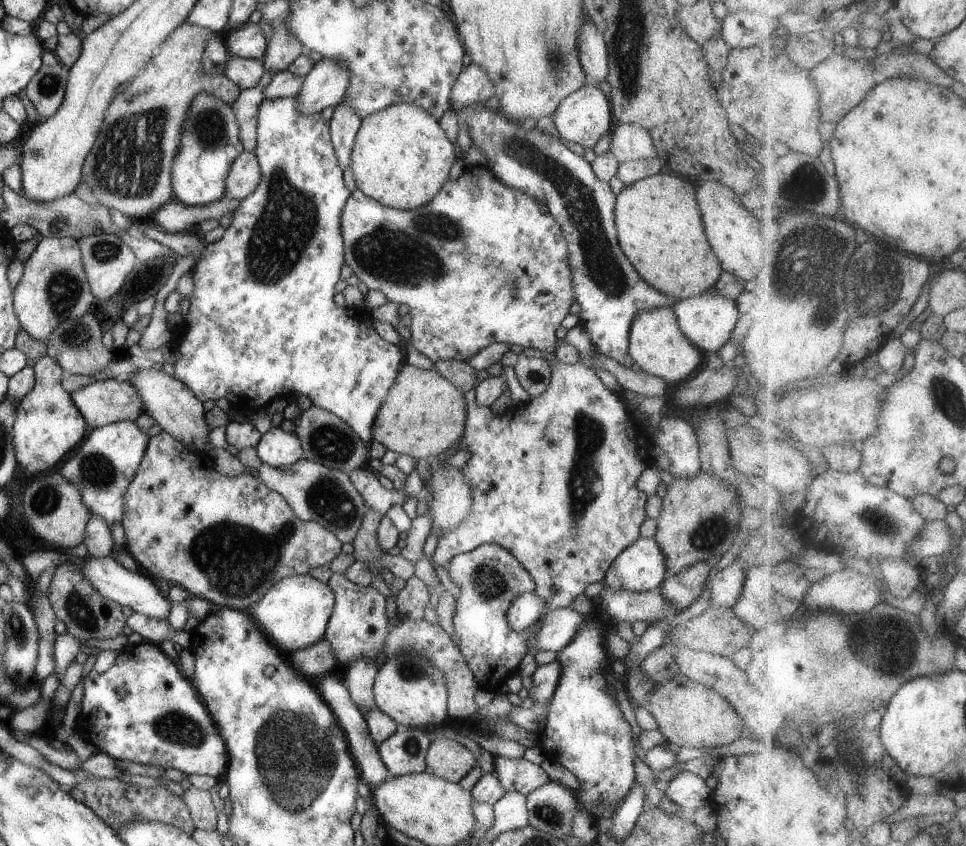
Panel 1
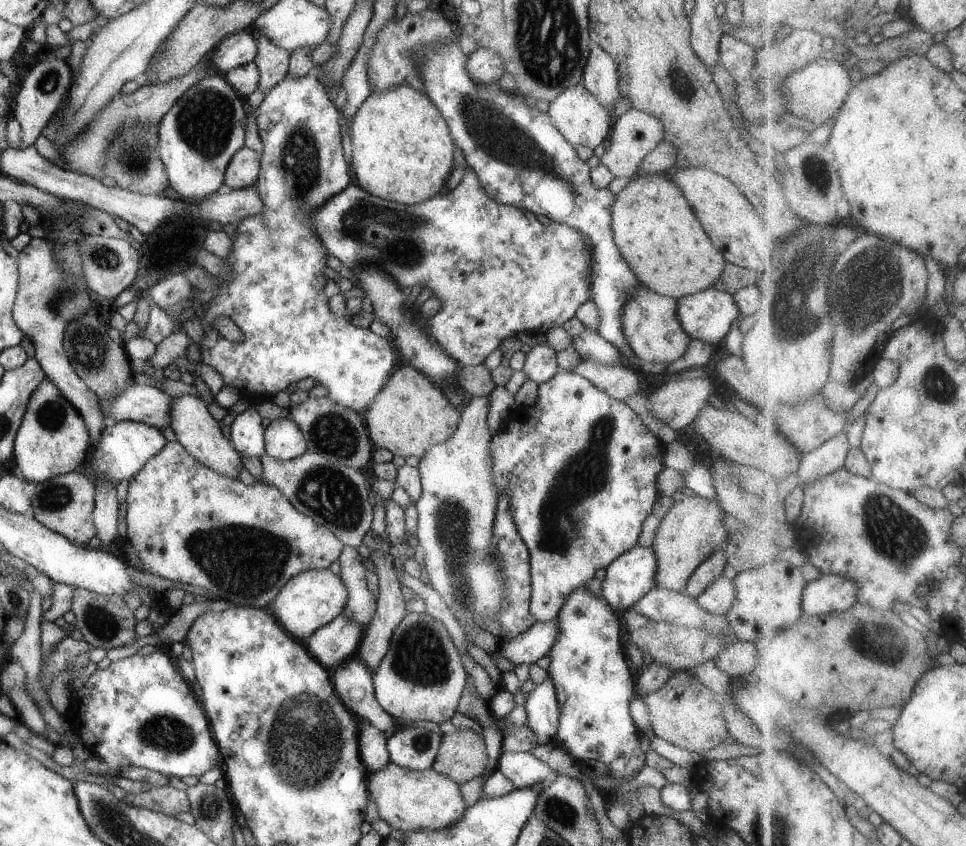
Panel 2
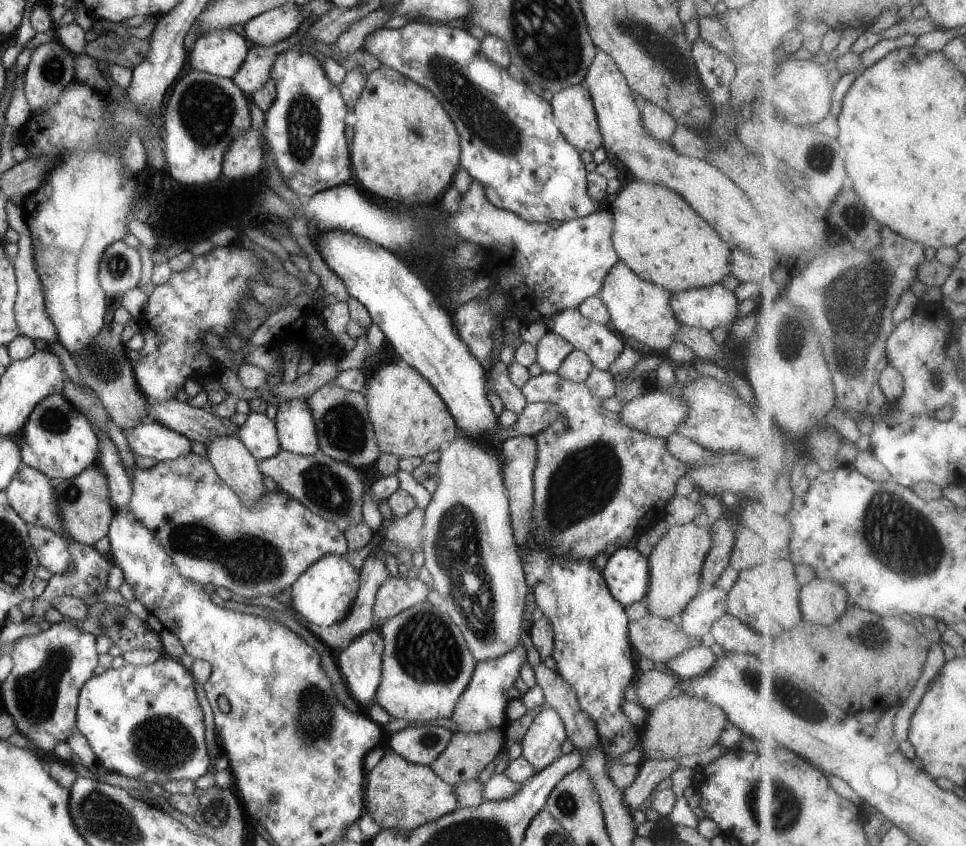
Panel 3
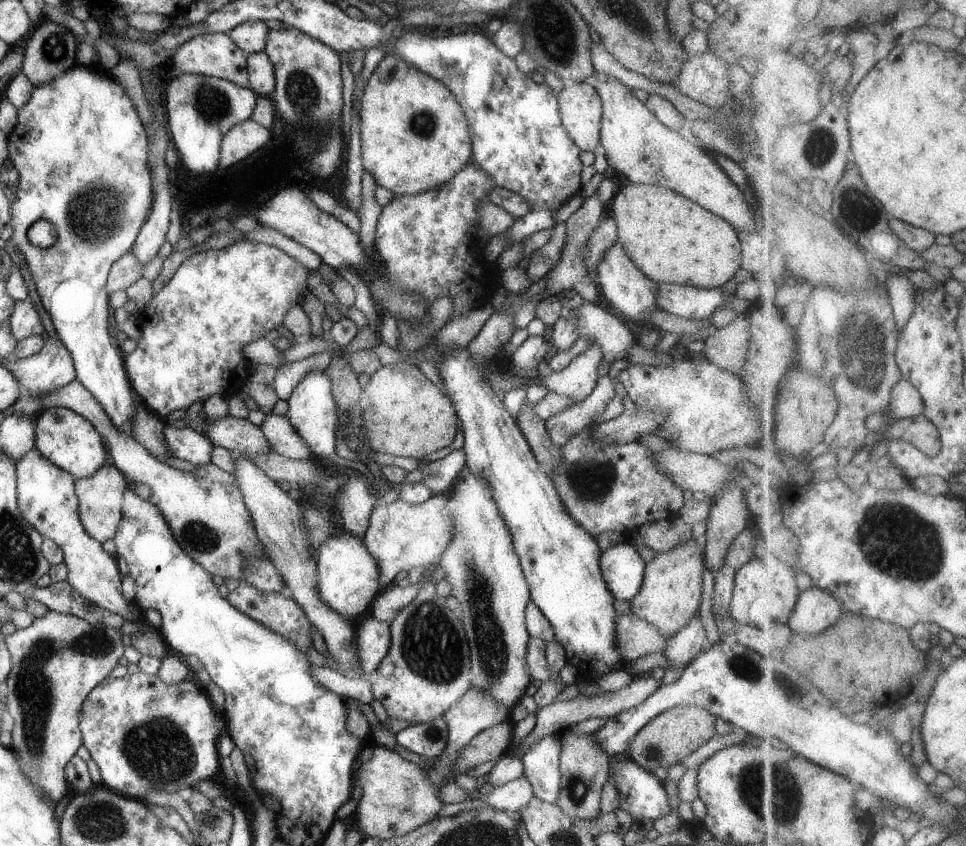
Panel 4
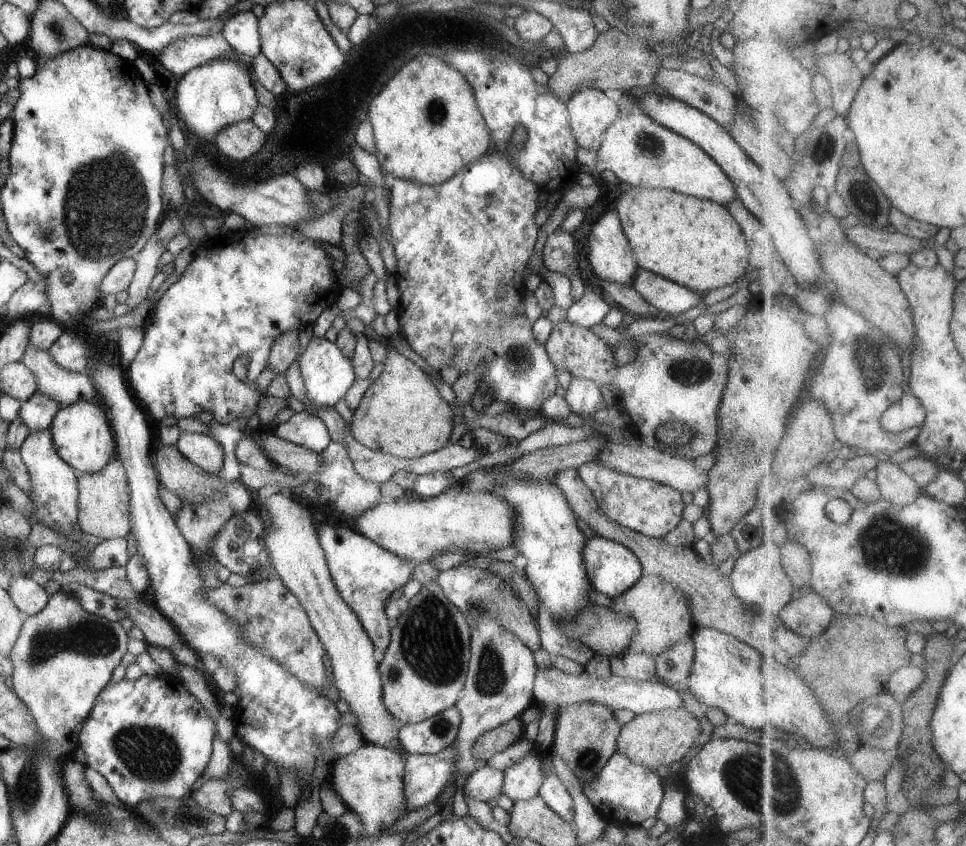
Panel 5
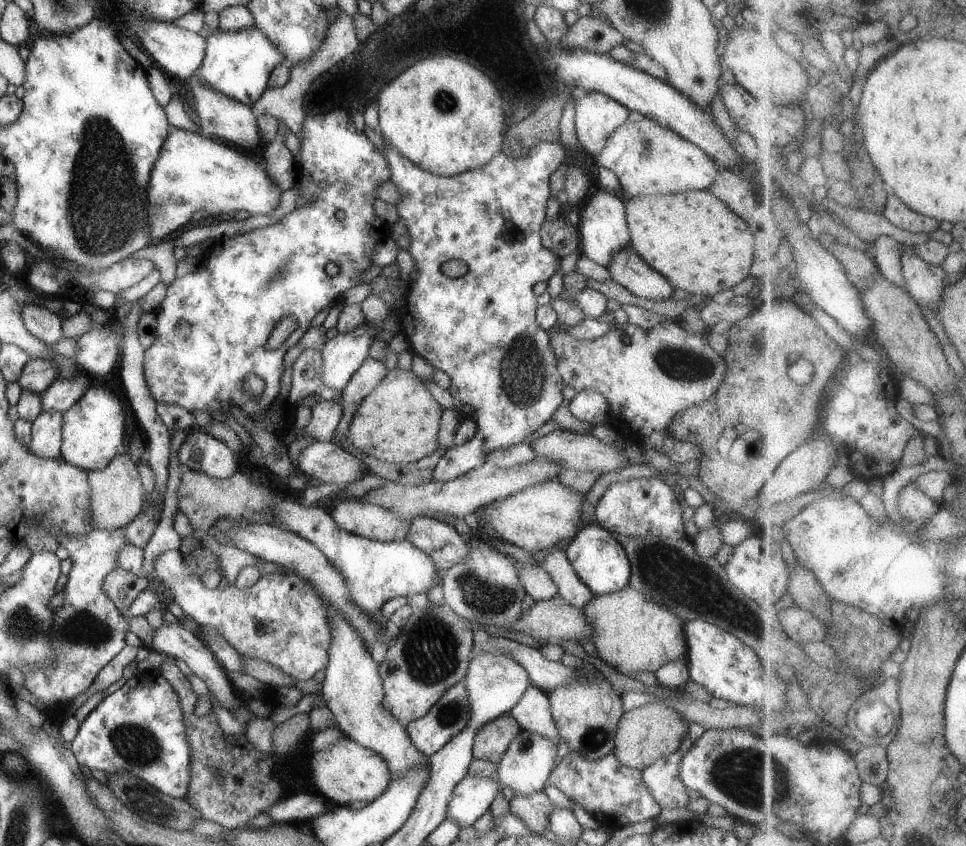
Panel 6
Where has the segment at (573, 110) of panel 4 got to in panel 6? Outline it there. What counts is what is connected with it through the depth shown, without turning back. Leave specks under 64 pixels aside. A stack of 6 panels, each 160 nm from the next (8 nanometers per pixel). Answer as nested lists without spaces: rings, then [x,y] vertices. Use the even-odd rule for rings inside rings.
[[[599,92],[580,93],[575,99],[575,135],[592,157],[596,157],[604,148],[608,137],[624,123],[628,122],[630,111],[616,100]]]

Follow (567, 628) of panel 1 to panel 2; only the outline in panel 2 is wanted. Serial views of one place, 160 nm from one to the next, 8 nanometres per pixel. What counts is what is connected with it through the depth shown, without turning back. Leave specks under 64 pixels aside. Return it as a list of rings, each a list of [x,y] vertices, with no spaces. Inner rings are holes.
[[[557,620],[548,621],[547,623],[534,623],[525,633],[519,634],[510,640],[507,640],[498,647],[496,659],[500,667],[515,668],[523,662],[535,663],[539,658],[549,656],[553,642],[558,634]]]

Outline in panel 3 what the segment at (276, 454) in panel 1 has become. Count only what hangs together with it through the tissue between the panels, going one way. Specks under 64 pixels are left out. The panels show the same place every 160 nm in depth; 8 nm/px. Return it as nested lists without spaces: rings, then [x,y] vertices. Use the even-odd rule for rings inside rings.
[[[307,399],[280,402],[275,423],[282,450],[297,455],[321,452],[318,429]]]

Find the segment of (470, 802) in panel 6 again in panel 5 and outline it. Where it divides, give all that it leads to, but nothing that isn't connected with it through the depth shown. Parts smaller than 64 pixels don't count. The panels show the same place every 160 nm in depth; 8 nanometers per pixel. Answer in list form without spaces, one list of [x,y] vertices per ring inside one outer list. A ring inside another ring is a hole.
[[[484,764],[478,770],[475,770],[463,784],[464,797],[472,797],[474,800],[490,802],[492,798],[500,796],[505,772],[490,768]]]

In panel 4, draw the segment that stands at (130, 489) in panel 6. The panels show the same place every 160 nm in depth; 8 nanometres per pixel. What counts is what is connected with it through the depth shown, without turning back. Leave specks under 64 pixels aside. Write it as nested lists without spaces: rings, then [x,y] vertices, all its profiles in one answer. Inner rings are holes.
[[[112,462],[101,466],[91,477],[75,480],[79,500],[78,514],[82,526],[92,538],[103,543],[105,540],[112,539],[117,533],[122,520],[123,494],[128,486],[127,478]]]

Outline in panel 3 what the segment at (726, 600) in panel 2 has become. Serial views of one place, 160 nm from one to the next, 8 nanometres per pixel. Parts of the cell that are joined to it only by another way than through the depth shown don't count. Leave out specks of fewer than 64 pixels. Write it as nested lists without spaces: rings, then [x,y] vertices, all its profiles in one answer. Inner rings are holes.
[[[710,586],[700,592],[686,605],[681,616],[681,627],[689,636],[700,640],[711,634],[713,624],[726,614],[727,592]]]

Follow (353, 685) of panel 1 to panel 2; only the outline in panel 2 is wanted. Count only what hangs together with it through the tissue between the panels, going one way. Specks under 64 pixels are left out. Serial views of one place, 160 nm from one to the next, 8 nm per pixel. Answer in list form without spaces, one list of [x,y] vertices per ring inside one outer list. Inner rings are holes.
[[[378,536],[377,538],[380,541],[380,546],[377,546],[374,550],[370,549],[371,557],[369,558],[376,565],[376,574],[379,578],[380,592],[377,596],[377,611],[373,619],[369,622],[369,625],[365,628],[357,652],[354,654],[358,656],[372,672],[374,672],[375,668],[380,664],[383,656],[386,656],[392,635],[394,634],[394,629],[409,613],[407,611],[407,602],[402,594],[402,587],[398,581],[398,573],[394,569],[394,558],[390,555],[389,549],[391,546]]]

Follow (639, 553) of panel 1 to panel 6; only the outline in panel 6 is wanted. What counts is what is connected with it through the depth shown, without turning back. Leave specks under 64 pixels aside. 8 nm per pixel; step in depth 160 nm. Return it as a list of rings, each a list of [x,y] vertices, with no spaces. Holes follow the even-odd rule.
[[[598,523],[584,525],[566,544],[566,556],[578,578],[595,594],[605,595],[628,586],[632,567],[619,540]]]

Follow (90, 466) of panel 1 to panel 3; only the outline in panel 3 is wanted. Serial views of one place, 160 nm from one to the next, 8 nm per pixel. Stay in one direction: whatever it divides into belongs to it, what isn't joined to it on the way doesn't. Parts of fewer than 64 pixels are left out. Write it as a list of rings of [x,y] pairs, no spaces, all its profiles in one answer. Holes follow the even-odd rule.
[[[146,415],[140,424],[123,431],[134,456],[154,457],[160,461],[171,461],[192,453],[191,440],[164,426],[154,415]]]

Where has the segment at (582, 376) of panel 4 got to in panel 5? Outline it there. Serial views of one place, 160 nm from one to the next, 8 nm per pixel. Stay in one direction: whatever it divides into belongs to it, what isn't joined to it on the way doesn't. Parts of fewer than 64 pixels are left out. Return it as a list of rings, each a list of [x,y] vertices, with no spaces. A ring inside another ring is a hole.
[[[573,376],[565,390],[564,398],[571,412],[587,417],[599,408],[603,408],[604,397],[601,388],[591,380],[579,379]]]

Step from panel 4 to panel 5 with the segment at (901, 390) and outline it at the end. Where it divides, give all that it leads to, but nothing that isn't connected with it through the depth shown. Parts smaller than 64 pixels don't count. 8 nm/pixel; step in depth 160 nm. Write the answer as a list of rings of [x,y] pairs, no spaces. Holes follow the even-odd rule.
[[[908,391],[905,397],[892,405],[882,417],[883,426],[893,433],[902,433],[914,427],[923,427],[929,417],[921,398]]]

